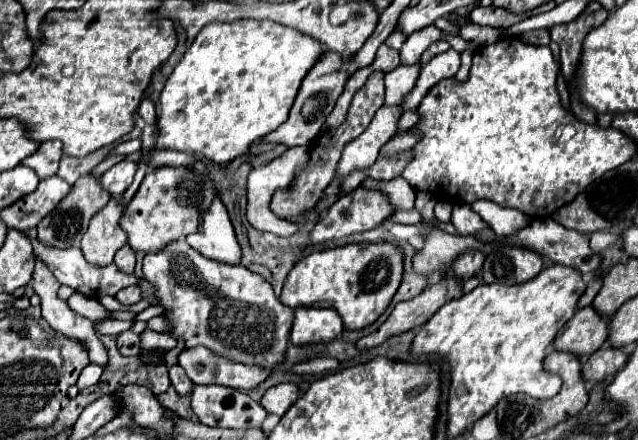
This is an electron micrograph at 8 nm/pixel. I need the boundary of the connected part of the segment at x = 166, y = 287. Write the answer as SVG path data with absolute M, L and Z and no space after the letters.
M184 238L166 244L166 248L162 248L160 252L148 252L142 264L144 264L144 278L156 286L156 296L160 304L168 308L164 316L174 322L172 336L174 338L184 336L186 348L204 344L212 352L244 364L256 364L264 368L276 368L282 364L290 330L292 330L294 310L284 306L274 296L272 286L262 276L250 272L240 264L222 264L210 260L200 252L196 252L192 246L188 246Z

